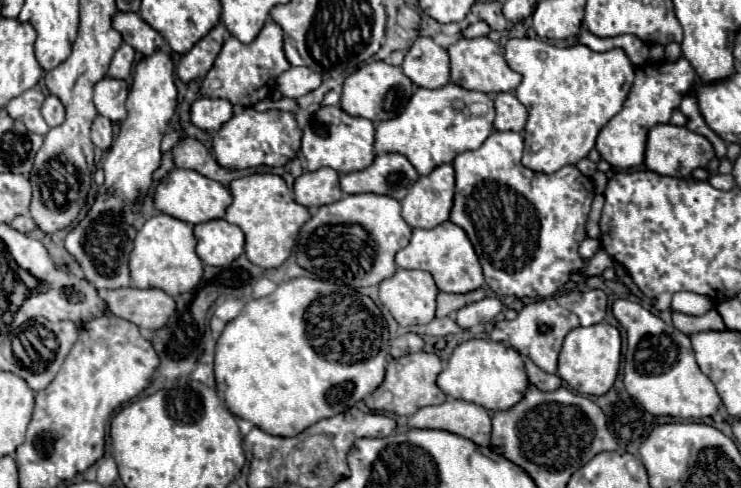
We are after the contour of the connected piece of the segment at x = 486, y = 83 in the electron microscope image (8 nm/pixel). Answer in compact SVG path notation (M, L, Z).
M461 37L447 51L450 59L450 80L465 89L483 93L503 93L503 91L515 91L521 83L521 75L509 69L501 49L489 37L477 37L477 39Z

